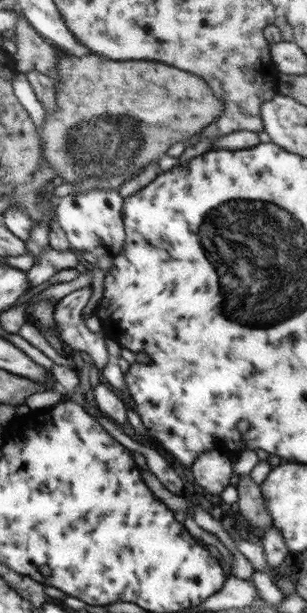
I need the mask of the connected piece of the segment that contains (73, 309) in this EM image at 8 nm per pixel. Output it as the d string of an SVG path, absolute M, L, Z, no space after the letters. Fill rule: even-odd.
M91 285L73 291L55 305L55 319L60 329L60 339L74 350L85 351L94 365L103 369L111 359L105 342L104 333L89 331L82 317L82 310L93 293Z

